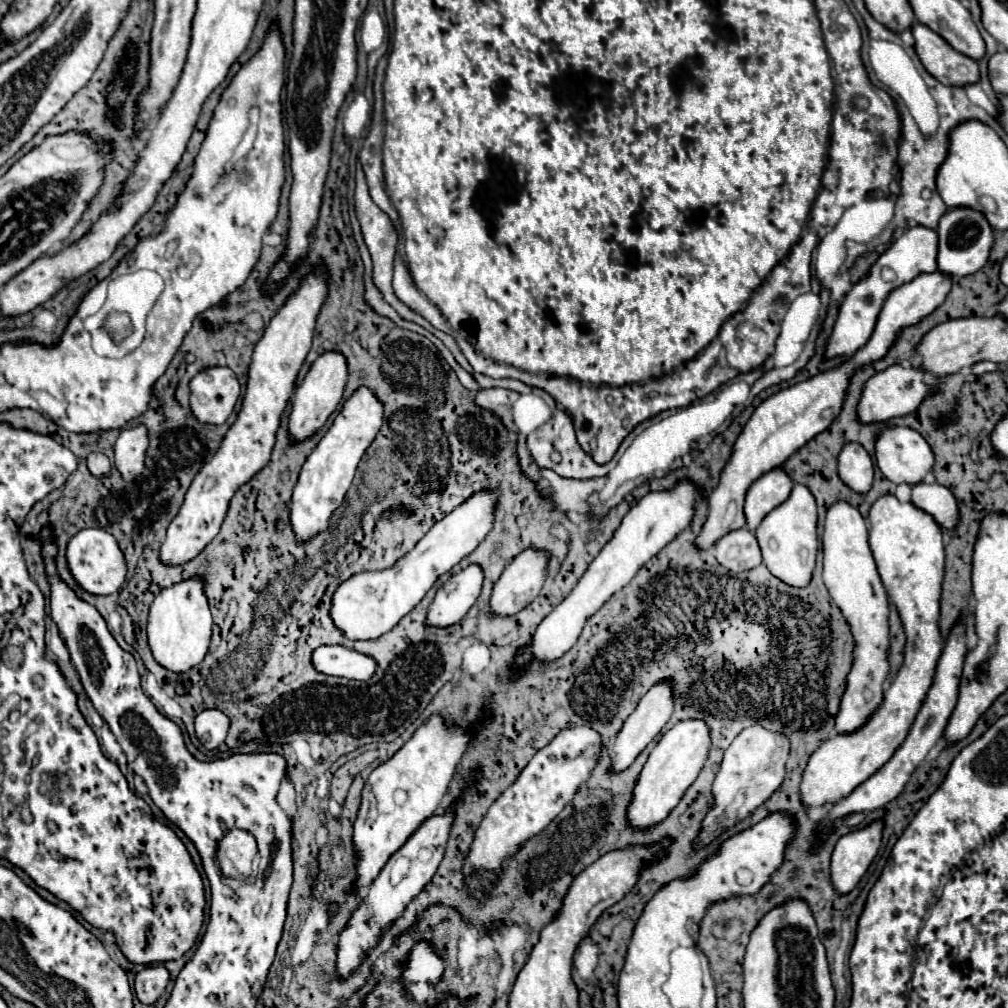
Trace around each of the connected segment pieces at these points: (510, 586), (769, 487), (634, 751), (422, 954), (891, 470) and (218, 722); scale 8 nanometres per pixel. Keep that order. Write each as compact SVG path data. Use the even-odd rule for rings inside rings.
M540 549L522 551L500 575L492 589L490 611L498 617L510 617L528 607L540 593L546 577L548 557Z
M776 467L772 471L764 473L762 477L758 477L746 493L744 515L746 515L748 527L756 529L760 525L760 521L774 507L782 505L788 499L792 487L794 487L794 481L782 467Z
M658 683L654 685L638 703L636 711L626 719L614 741L610 743L610 773L620 773L626 771L634 759L646 749L646 745L660 733L660 729L668 723L672 715L672 687L670 683Z
M418 943L410 953L410 961L404 969L404 979L408 981L408 985L420 983L420 981L436 983L442 975L442 969L444 969L444 961L432 949L432 945Z
M884 427L876 437L876 461L886 479L894 483L920 483L934 465L934 455L926 439L910 427Z
M206 709L196 717L196 737L210 751L224 743L228 727L228 717L218 709Z

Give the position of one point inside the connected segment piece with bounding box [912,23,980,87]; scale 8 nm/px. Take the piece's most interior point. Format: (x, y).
(940, 60)

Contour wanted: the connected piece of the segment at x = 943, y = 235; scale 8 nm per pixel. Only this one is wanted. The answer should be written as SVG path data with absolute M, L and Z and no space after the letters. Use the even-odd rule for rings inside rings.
M952 209L946 215L942 215L938 227L938 269L940 273L948 275L948 277L966 277L966 275L974 275L976 271L980 271L986 261L988 261L988 253L994 241L994 233L990 229L990 225L986 223L986 217L978 211L970 211L970 209Z

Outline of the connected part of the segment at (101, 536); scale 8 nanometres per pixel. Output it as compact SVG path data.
M82 529L70 541L66 549L68 568L82 589L92 595L112 595L120 589L126 577L126 563L122 551L118 551L116 539L104 529Z

